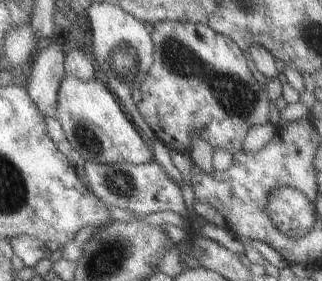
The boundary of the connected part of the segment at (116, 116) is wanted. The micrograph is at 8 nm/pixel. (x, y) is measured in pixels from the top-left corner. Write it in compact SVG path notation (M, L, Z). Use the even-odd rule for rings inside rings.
M64 74L56 93L54 119L61 126L69 145L84 162L144 164L153 160L146 138L133 128L131 120L115 103L115 97L98 78L81 81L75 76Z

